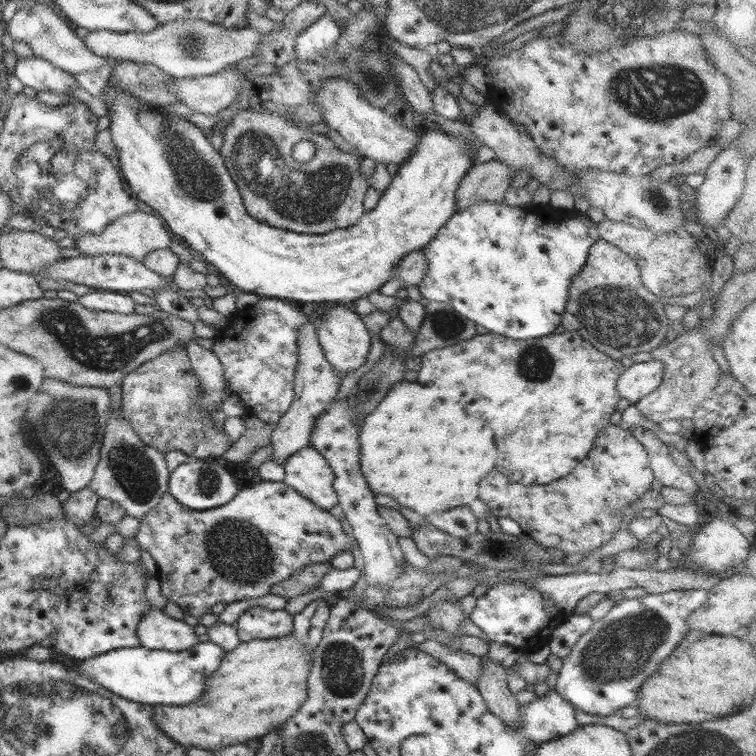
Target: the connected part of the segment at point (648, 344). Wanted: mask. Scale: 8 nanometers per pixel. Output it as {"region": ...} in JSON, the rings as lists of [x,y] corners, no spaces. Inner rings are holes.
{"region":[[[604,239],[592,245],[582,272],[572,279],[565,310],[576,315],[591,336],[628,357],[660,347],[671,327],[662,299],[644,286],[637,262]]]}

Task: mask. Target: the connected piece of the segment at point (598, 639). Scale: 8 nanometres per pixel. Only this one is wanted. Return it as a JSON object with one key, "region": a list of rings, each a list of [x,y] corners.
{"region":[[[673,590],[664,594],[647,593],[639,598],[620,597],[606,616],[592,621],[588,632],[580,636],[568,656],[563,658],[563,665],[553,690],[573,704],[576,710],[582,710],[592,716],[610,716],[619,713],[624,706],[635,704],[644,681],[658,673],[658,668],[664,660],[687,637],[687,618],[696,612],[706,599],[706,590]]]}

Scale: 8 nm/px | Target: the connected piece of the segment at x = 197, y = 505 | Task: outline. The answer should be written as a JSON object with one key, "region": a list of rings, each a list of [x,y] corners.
{"region":[[[191,459],[176,467],[169,478],[168,493],[180,504],[195,511],[224,506],[238,494],[238,491],[234,476],[226,469],[224,463],[215,459]]]}

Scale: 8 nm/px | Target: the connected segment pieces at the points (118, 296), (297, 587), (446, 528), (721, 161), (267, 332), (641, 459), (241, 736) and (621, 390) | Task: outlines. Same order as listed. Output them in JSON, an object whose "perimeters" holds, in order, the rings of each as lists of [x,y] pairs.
{"perimeters":[[[[93,291],[79,296],[78,301],[88,310],[118,312],[124,315],[134,313],[134,306],[136,306],[128,294],[118,291]]],[[[324,561],[323,563],[310,563],[300,570],[293,572],[286,580],[277,582],[269,590],[270,593],[285,596],[288,600],[312,591],[319,585],[319,580],[333,566]]],[[[469,505],[458,506],[446,512],[430,512],[423,517],[438,530],[455,537],[470,536],[477,532],[477,519]]],[[[734,144],[723,146],[723,150],[718,156],[710,163],[706,170],[704,182],[698,186],[697,190],[697,218],[695,220],[700,224],[710,224],[716,230],[720,223],[726,218],[726,213],[740,200],[742,191],[744,190],[744,183],[746,182],[745,168],[747,161],[745,156],[737,150]]],[[[262,297],[253,308],[245,308],[228,325],[218,331],[211,351],[219,358],[224,369],[229,394],[238,396],[244,411],[249,416],[260,418],[264,424],[277,424],[290,409],[295,396],[295,370],[298,349],[295,340],[299,328],[308,321],[300,306],[284,299]]],[[[610,424],[608,428],[594,440],[594,447],[584,461],[569,472],[564,478],[543,485],[523,485],[512,482],[507,476],[492,469],[480,484],[480,496],[477,496],[496,517],[508,517],[516,521],[523,533],[531,536],[538,544],[549,548],[557,548],[570,554],[588,554],[612,540],[614,533],[621,525],[623,510],[640,496],[650,490],[655,479],[650,468],[649,459],[644,446],[628,430],[628,426]]],[[[293,633],[276,639],[254,639],[241,642],[231,651],[225,651],[220,667],[205,680],[204,694],[191,703],[174,706],[152,705],[155,725],[170,740],[180,746],[201,748],[202,750],[221,750],[224,747],[246,743],[248,740],[260,739],[282,726],[296,714],[307,697],[307,678],[312,666],[312,654],[296,640]]],[[[661,360],[634,362],[631,367],[626,367],[618,378],[617,392],[622,399],[636,404],[662,385],[664,373],[665,364]]]]}

